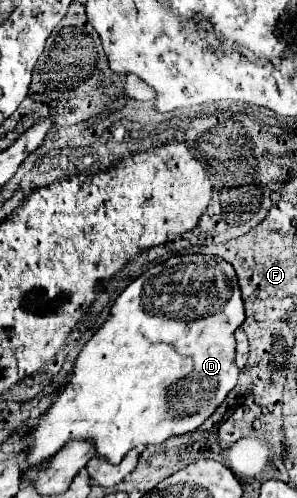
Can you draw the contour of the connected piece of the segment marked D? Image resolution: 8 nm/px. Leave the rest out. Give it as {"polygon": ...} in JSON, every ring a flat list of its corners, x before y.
{"polygon":[[174,255,168,261,150,267,148,271,144,271,136,281,132,281,116,299,114,307,110,309,110,315,106,319,106,323,96,331,96,335,88,341,88,345,82,349,82,353,76,359,74,371,68,377,68,383,64,385,64,391,58,395,58,399,50,405,50,409,40,417,38,425,28,433,28,437,24,439,24,443,30,449,28,455,28,465,34,463,42,463,46,459,50,459,60,447,64,447,64,443,68,443,70,439,94,439,96,443,96,451,98,455,104,455,110,459,110,463,120,463,122,457,138,447,138,445,160,445,164,443,168,437,174,435,184,435,190,433,194,429,198,429,212,413,214,409,226,399,226,395,234,389,236,379,240,369,234,363,236,357,236,339,234,339,234,331,244,323,246,311,244,311,244,299,242,299,242,291,238,285,238,277,234,267,214,255]]}

